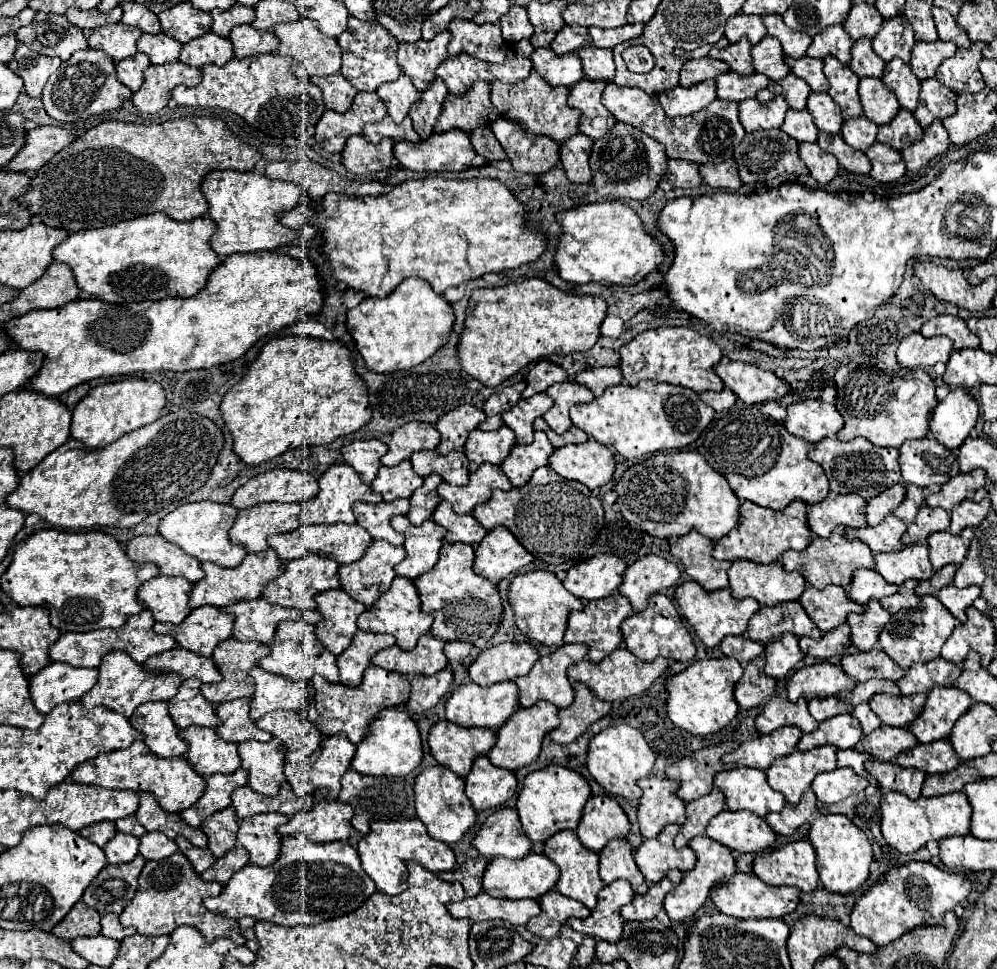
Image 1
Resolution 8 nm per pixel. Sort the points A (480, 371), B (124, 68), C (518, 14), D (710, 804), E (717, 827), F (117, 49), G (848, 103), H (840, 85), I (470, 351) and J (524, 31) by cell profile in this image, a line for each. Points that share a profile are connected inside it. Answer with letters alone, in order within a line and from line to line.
A I
B
C J
D
E
F
G H

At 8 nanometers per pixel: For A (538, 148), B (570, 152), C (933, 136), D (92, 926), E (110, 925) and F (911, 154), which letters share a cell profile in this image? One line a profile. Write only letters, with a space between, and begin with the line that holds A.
A
B
C F
D
E

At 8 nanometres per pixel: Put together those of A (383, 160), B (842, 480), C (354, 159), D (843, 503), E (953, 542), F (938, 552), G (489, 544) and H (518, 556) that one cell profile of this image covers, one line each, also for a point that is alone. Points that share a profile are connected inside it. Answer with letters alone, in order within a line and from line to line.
A C
B
D
E F
G H

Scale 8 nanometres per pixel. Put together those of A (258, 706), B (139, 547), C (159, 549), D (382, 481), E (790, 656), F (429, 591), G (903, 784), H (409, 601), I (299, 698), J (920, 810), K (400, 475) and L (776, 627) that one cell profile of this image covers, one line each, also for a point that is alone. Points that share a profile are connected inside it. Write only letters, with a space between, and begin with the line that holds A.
A I
B C
D K
E
F
G
H
J
L

